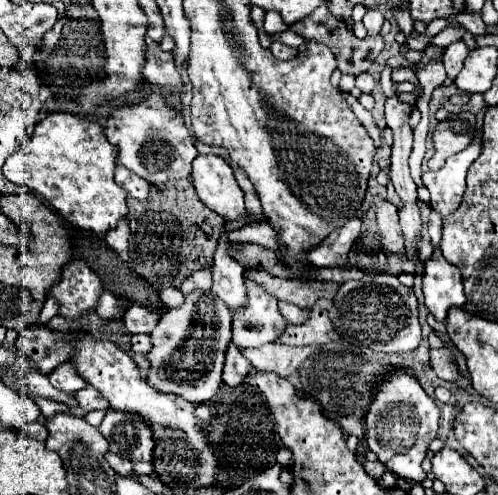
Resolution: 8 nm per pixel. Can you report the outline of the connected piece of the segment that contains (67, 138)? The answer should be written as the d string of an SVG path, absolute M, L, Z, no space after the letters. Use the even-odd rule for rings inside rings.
M52 109L36 123L34 135L4 163L4 177L38 193L68 223L94 233L108 233L126 217L126 191L114 183L116 147L112 147L98 121L82 119L70 111Z

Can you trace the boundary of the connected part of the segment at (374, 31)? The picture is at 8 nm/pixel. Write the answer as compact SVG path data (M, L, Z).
M368 9L368 13L364 15L364 27L368 31L368 35L378 35L380 33L380 27L384 23L384 13L378 11L378 9Z

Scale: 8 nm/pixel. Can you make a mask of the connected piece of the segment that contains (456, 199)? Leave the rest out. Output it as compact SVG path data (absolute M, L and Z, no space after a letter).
M476 131L476 139L472 139L470 147L446 159L446 165L438 171L426 171L422 175L424 185L432 197L432 209L440 215L450 215L460 205L460 199L466 189L466 173L468 167L480 157L482 151L482 135Z

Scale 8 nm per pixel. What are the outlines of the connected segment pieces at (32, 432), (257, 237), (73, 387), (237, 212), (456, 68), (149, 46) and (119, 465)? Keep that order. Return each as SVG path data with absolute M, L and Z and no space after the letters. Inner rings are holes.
M34 421L34 423L26 425L26 427L24 427L24 431L26 431L30 437L38 439L38 441L46 441L46 435L48 435L46 427L44 427L42 423L38 423L38 421Z
M264 221L258 225L246 225L242 229L236 229L230 233L230 241L238 241L238 243L246 243L246 241L254 241L264 245L266 249L276 251L278 243L276 243L276 229L272 227L272 223Z
M62 363L60 367L56 367L56 371L52 371L48 375L50 383L60 389L60 391L66 391L66 393L76 393L80 391L82 387L86 387L84 379L80 375L76 375L76 371L72 371L72 363Z
M198 155L192 161L192 183L202 203L220 213L228 223L244 217L244 191L240 189L230 165L220 155Z
M456 41L452 45L446 47L444 51L444 67L446 67L446 73L448 73L448 79L456 79L456 75L460 73L462 69L462 63L468 55L468 47L464 45L464 41Z
M146 41L146 63L142 67L142 79L148 85L168 85L174 89L182 87L182 77L176 71L172 53L162 51L158 43Z
M108 451L106 461L108 461L108 465L110 465L118 475L122 475L122 477L130 477L130 475L132 475L132 463L130 463L128 459L118 457L118 455L114 455L114 453Z

